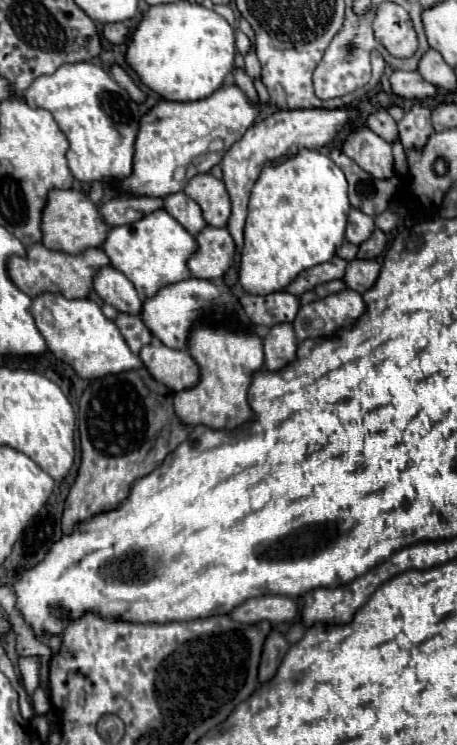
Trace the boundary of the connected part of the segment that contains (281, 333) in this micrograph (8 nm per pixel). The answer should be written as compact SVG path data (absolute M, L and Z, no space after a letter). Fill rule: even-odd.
M292 324L272 326L264 338L264 366L268 370L280 370L296 358L298 340Z

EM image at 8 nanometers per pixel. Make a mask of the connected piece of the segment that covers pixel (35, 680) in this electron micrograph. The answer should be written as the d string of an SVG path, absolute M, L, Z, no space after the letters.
M18 656L18 670L24 680L24 689L30 697L40 686L40 656Z

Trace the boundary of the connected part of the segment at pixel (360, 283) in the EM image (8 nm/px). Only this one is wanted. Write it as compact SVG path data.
M352 260L346 266L346 274L342 282L356 290L356 292L366 292L378 278L380 272L380 262L378 260Z

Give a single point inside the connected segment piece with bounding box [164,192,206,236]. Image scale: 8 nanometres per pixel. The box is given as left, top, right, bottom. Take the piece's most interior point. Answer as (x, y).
(185, 210)

